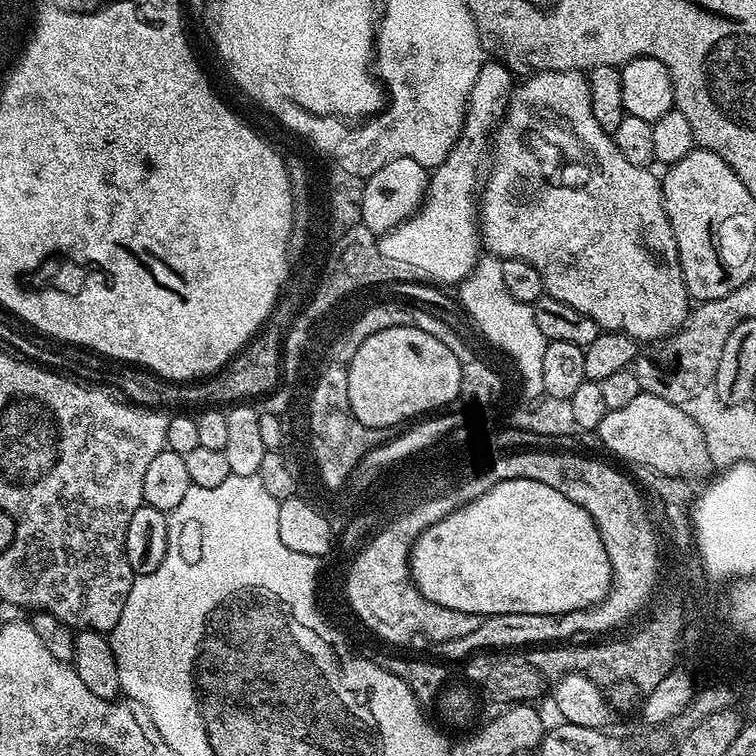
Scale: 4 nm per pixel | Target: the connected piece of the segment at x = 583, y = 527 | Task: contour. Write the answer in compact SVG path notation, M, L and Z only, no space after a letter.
M530 478L503 480L420 533L410 553L410 575L430 602L481 618L502 614L566 614L592 608L612 588L612 563L596 523L566 494Z

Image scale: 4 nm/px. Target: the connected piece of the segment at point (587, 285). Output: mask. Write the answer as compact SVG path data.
M558 70L557 72L537 72L531 73L529 80L524 80L515 85L512 94L508 98L508 109L504 111L504 118L496 125L494 133L494 144L496 140L496 149L491 149L490 164L492 160L492 169L487 169L486 179L482 184L482 191L478 196L478 223L480 226L480 239L483 247L487 249L491 255L500 257L501 260L521 260L522 262L530 262L530 266L534 266L534 270L538 270L538 274L542 274L542 282L544 283L544 291L547 295L558 298L558 302L566 302L566 306L574 306L574 310L578 310L578 314L586 314L586 318L594 318L594 322L606 332L624 332L627 336L632 337L637 342L659 342L666 336L672 335L684 325L688 320L690 311L690 297L688 295L688 287L682 278L682 266L678 258L678 246L674 238L674 230L670 226L670 218L666 218L666 210L664 209L664 190L658 176L652 173L651 167L643 168L642 166L634 166L630 162L626 162L626 158L622 155L622 150L618 150L615 139L606 130L602 130L602 126L598 126L598 121L594 118L594 110L590 108L590 86L588 85L588 77L580 70Z

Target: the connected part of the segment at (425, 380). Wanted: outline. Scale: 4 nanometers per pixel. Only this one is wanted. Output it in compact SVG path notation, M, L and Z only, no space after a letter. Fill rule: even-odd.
M398 326L370 334L348 363L352 412L366 426L388 430L391 424L400 424L411 416L420 418L447 409L447 404L460 396L461 361L434 334L426 334L426 330Z

